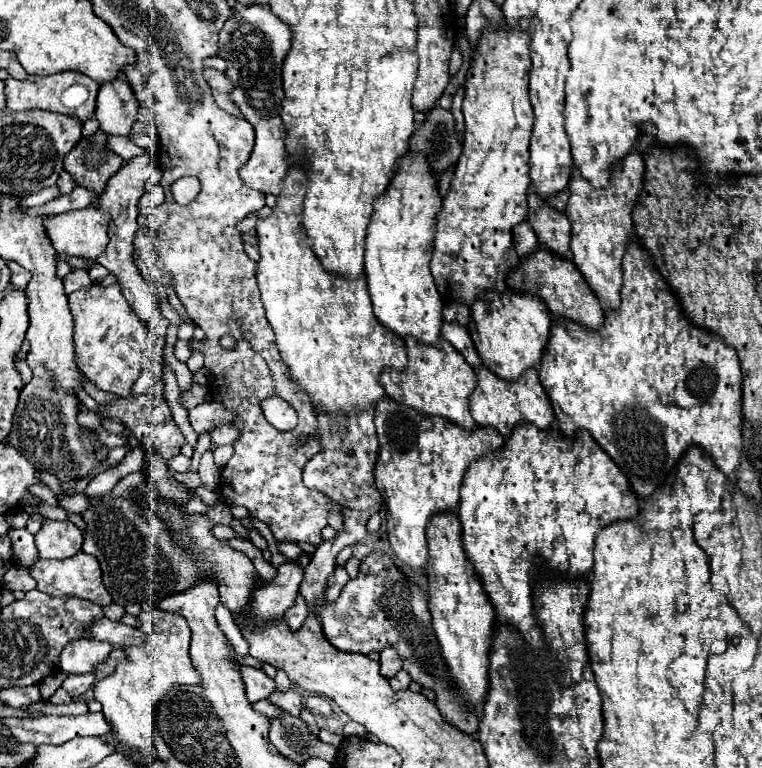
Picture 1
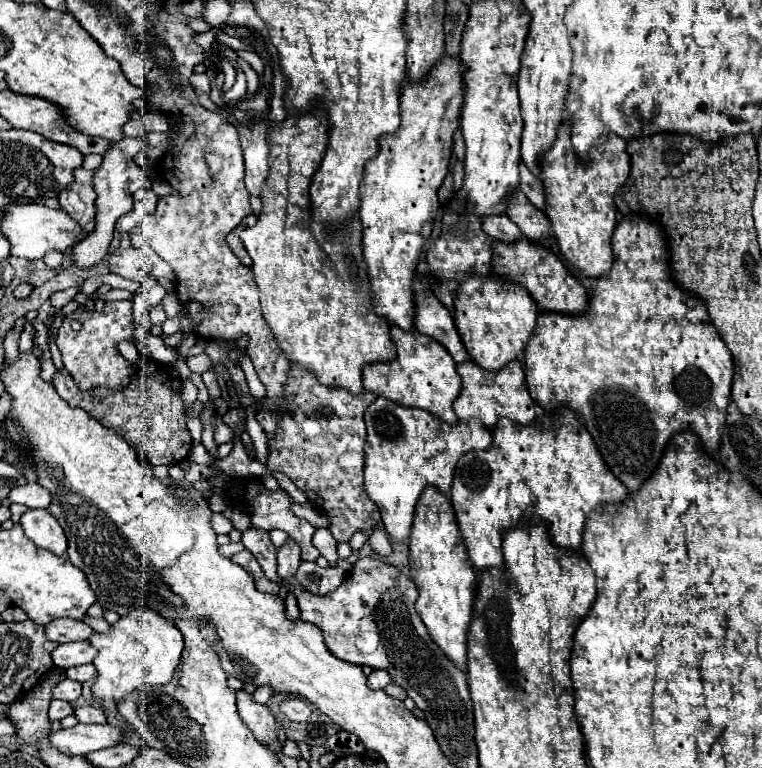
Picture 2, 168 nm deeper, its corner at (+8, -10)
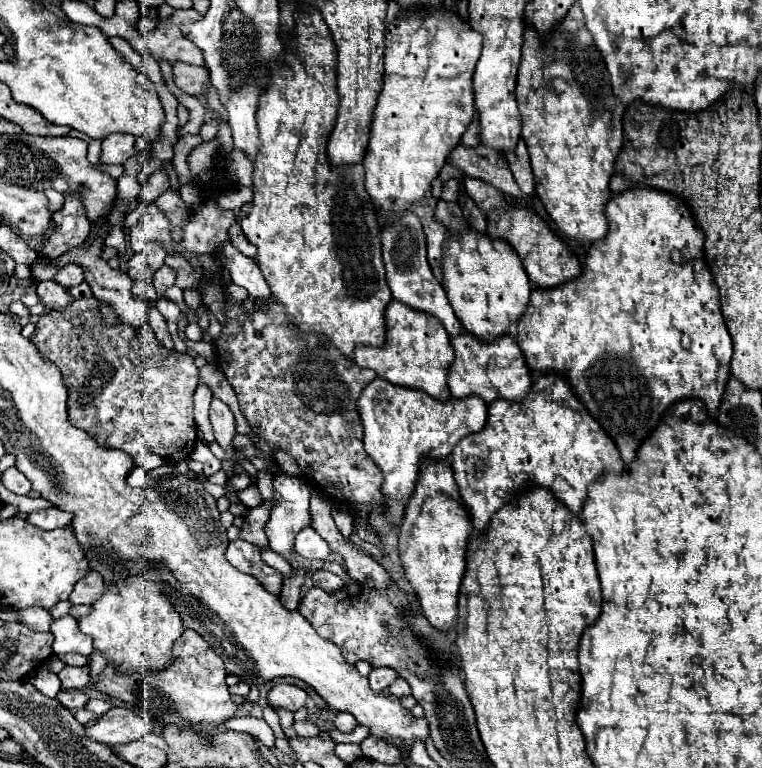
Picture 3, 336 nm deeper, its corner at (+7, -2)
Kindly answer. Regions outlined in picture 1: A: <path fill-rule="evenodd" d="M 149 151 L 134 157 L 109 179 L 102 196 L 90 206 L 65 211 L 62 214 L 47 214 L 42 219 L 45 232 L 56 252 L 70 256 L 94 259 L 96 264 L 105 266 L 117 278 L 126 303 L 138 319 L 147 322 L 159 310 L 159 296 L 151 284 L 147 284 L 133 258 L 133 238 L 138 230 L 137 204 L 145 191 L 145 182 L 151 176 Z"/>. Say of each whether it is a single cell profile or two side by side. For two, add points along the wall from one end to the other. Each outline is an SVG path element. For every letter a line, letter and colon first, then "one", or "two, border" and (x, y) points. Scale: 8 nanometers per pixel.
A: two, border (93, 203), (109, 215), (108, 242), (102, 252), (94, 259)

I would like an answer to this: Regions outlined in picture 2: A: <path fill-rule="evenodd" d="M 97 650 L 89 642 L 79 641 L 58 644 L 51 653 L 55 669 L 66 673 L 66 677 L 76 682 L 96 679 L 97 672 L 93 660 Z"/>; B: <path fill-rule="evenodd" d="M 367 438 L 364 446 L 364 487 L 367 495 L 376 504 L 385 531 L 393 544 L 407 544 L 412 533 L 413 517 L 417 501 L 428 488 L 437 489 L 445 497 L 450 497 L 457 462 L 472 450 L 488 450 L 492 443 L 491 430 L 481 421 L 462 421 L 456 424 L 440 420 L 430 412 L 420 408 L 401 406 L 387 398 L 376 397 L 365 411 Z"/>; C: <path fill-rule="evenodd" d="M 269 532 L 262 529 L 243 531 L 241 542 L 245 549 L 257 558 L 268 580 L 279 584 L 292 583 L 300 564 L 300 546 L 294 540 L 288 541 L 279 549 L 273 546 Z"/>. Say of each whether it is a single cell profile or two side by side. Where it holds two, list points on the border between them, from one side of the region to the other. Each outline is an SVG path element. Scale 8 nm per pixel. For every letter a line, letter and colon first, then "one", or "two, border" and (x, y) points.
A: two, border (92, 663), (82, 663), (68, 667), (64, 671)
B: one
C: two, border (277, 549), (276, 562), (279, 581)

